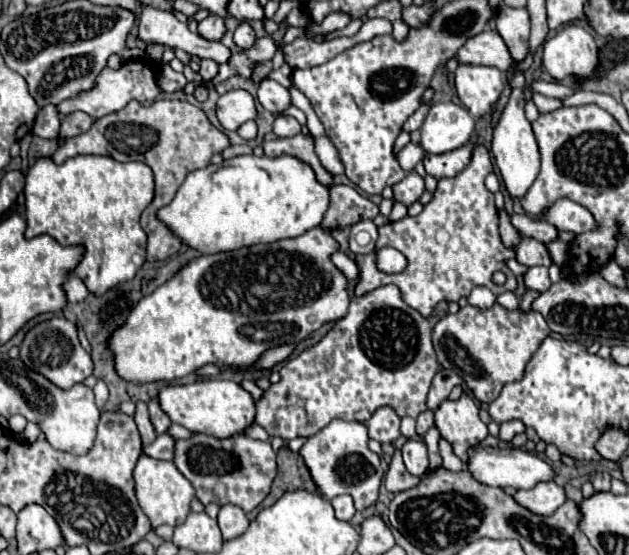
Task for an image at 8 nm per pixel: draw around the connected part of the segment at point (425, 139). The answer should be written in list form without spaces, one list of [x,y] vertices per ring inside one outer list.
[[[436,101],[420,127],[420,145],[426,153],[446,153],[466,145],[474,133],[474,121],[462,105]]]

